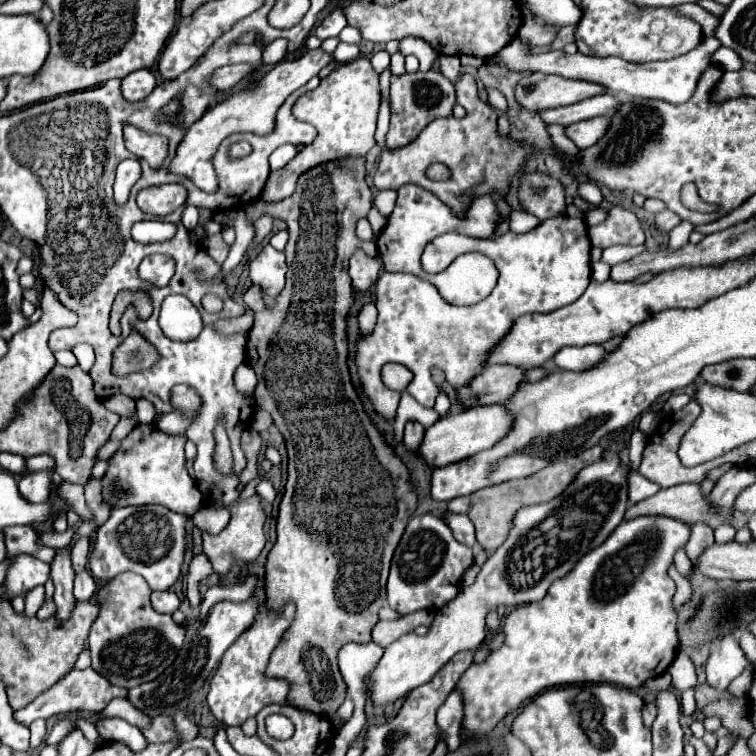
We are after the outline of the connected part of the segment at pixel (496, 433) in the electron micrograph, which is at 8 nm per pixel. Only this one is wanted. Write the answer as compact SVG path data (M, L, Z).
M500 403L472 407L462 413L448 413L446 417L440 417L430 429L426 429L418 455L428 465L434 465L434 467L444 467L444 465L468 459L480 451L486 451L488 447L494 447L504 435L508 435L508 431L512 429L512 423L514 423L512 413Z

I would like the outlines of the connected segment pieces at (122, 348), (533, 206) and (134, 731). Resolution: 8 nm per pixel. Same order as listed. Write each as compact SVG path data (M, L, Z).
M132 331L114 351L112 373L114 375L128 375L134 371L142 371L152 367L158 361L158 351L154 345L144 339L138 331Z
M540 173L522 175L520 201L522 201L524 209L528 213L536 215L540 221L566 213L562 185L552 177L546 177L546 183L544 183L544 175L540 175Z
M106 717L106 719L100 719L98 723L98 731L104 739L108 741L120 741L120 743L126 743L134 753L136 751L142 751L148 741L146 737L140 733L138 727L130 725L128 721L124 719L118 719L118 717Z

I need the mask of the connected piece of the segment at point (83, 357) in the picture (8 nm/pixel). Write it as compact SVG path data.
M76 345L74 349L74 355L78 359L78 365L84 369L84 371L90 371L90 367L94 365L94 349L90 345Z

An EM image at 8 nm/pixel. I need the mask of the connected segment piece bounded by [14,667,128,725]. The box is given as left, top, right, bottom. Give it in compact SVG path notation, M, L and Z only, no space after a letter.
M92 667L88 669L74 669L70 671L66 677L62 677L56 685L52 685L48 691L44 691L38 699L34 699L30 705L26 705L24 709L20 711L14 711L14 719L18 723L24 723L24 725L30 725L32 721L36 719L48 719L52 715L58 715L58 713L68 713L68 711L90 711L90 713L102 713L106 709L106 705L116 699L116 697L126 697L128 695L128 689L124 687L116 687L112 683L108 683L108 679L100 677Z

